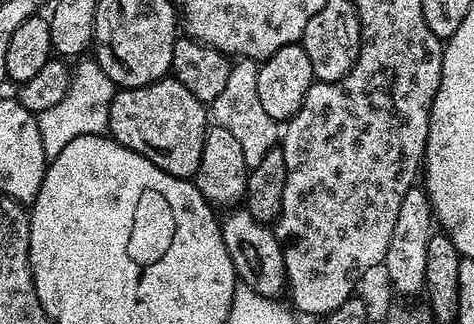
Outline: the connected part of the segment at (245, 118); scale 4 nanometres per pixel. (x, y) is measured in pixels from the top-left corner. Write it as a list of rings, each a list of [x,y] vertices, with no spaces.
[[[238,59],[231,66],[228,82],[220,92],[220,97],[216,97],[208,107],[213,122],[228,129],[236,137],[237,143],[241,144],[241,152],[244,153],[244,161],[249,168],[260,165],[260,161],[264,161],[264,153],[268,153],[280,143],[279,120],[268,117],[268,112],[260,101],[256,86],[258,68],[259,64],[253,59]]]

